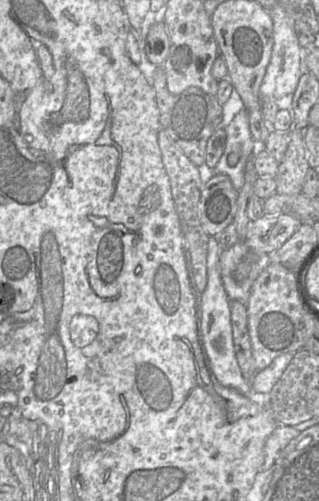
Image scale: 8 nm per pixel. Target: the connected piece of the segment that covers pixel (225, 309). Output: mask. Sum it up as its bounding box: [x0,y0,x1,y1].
[199,237,269,406]

